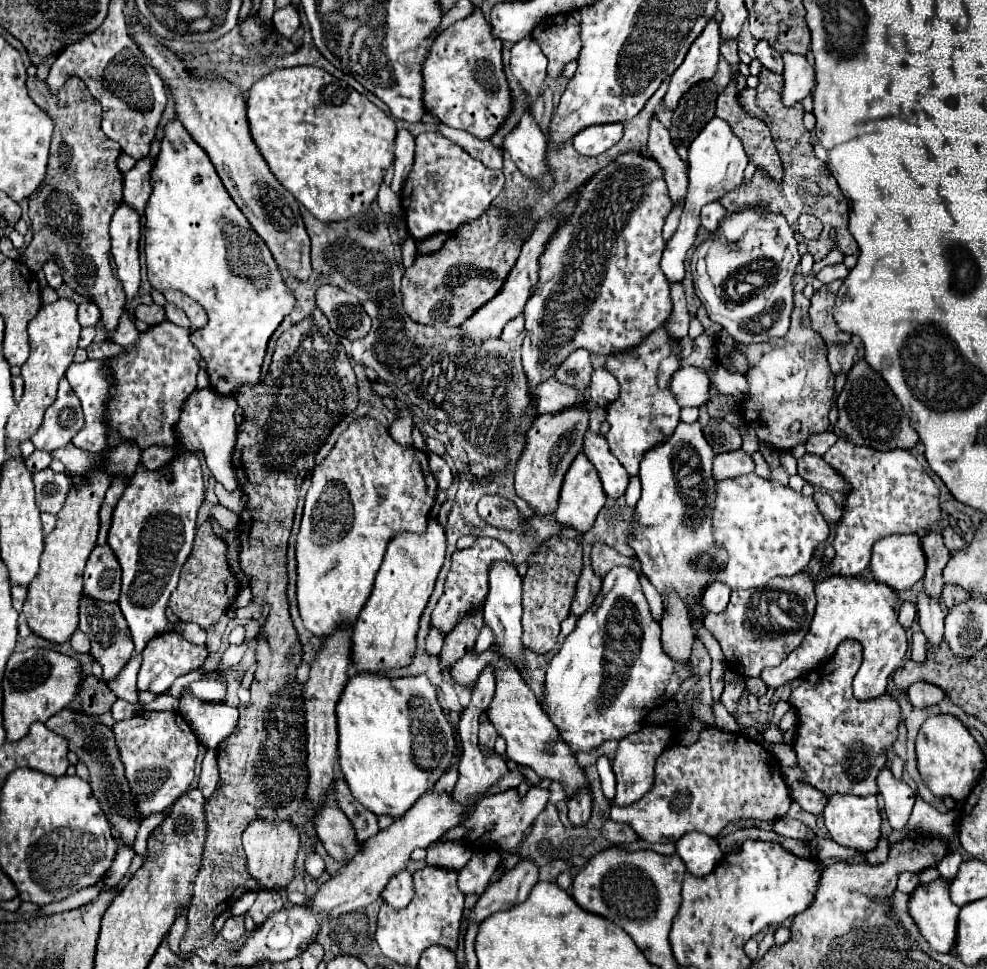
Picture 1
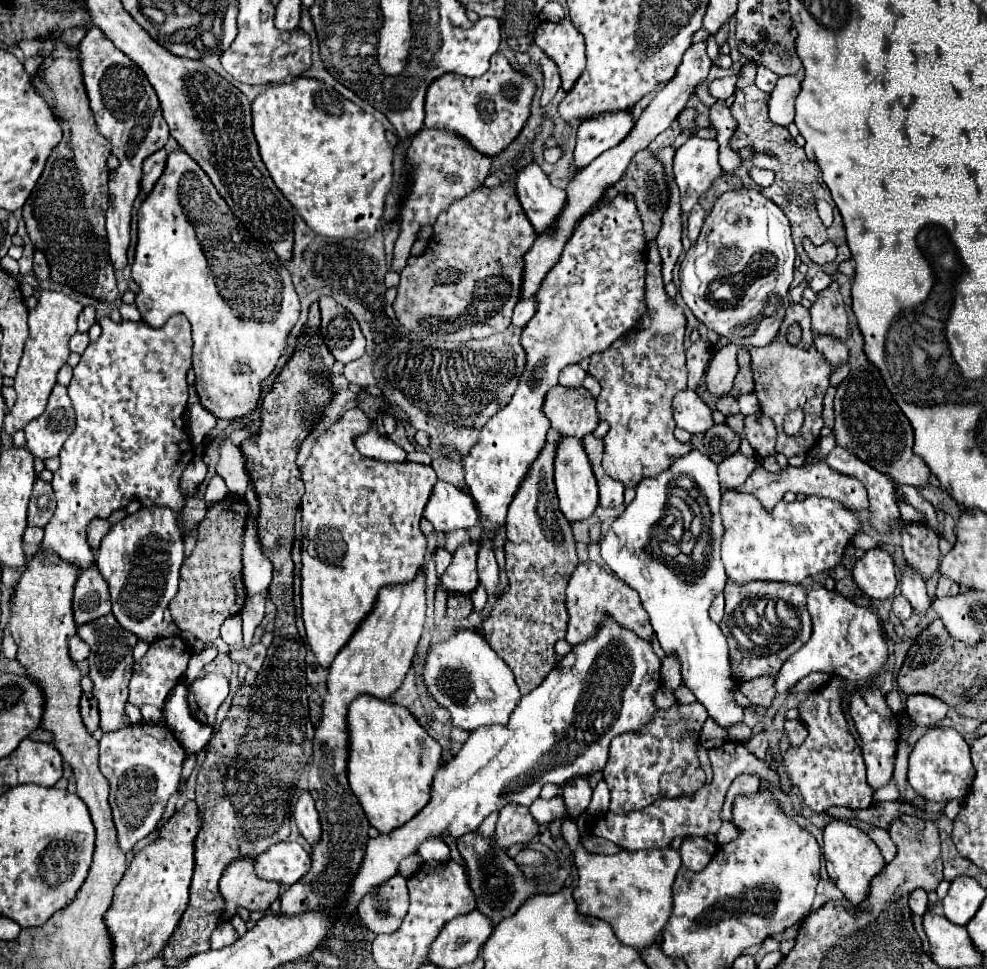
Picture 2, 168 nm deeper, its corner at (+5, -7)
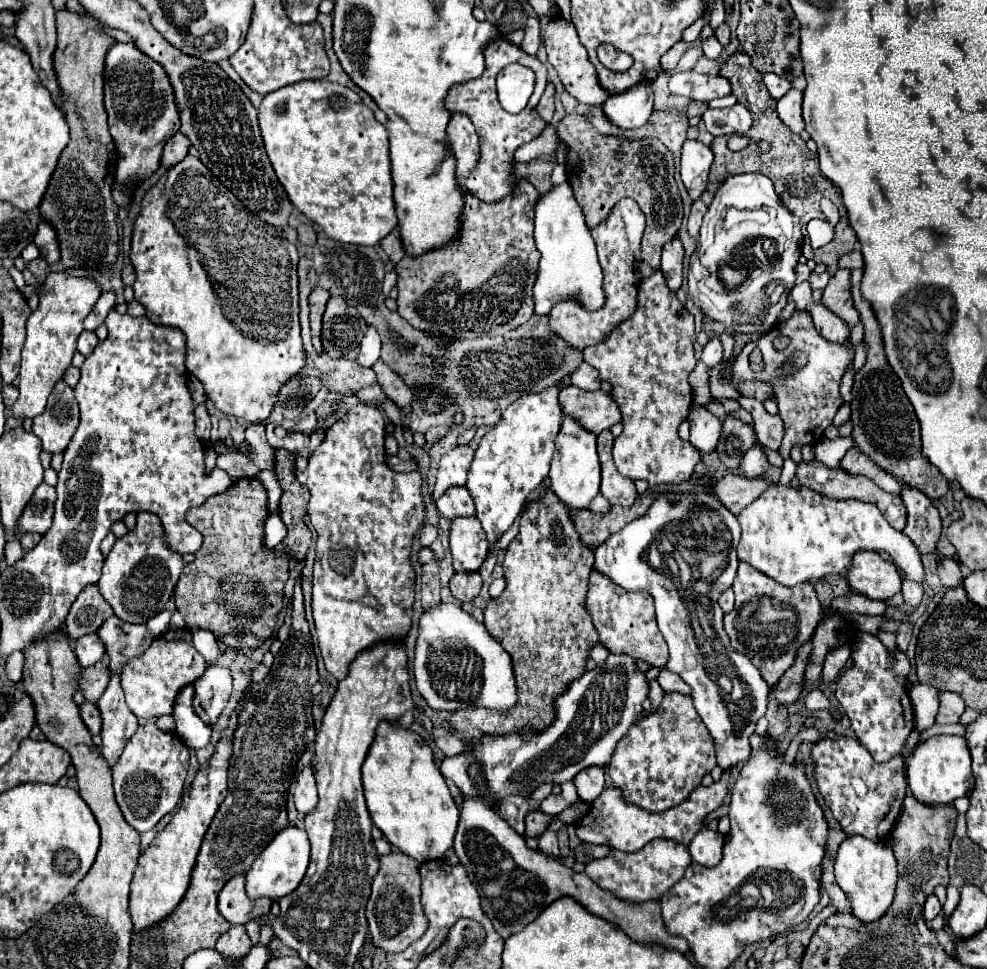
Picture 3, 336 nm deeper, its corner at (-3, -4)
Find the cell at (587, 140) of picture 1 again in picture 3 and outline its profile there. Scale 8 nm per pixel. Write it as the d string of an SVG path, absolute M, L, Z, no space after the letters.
M640 82L638 86L632 86L626 92L612 94L602 108L610 122L628 130L628 128L640 128L648 122L652 114L652 102L654 96L650 82Z

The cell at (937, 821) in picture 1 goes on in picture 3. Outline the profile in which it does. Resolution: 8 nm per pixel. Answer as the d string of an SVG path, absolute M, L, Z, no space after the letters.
M912 684L910 686L910 700L914 706L914 718L916 718L916 730L926 730L934 724L934 718L938 714L938 696L940 690L932 688L930 684Z

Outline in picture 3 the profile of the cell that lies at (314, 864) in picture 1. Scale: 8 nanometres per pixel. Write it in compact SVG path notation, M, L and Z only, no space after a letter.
M286 826L282 828L272 842L258 854L258 858L252 862L250 870L246 872L246 894L250 900L256 898L270 898L272 902L278 902L286 894L294 892L298 884L302 882L306 868L310 862L310 842L306 836L306 830L298 826Z

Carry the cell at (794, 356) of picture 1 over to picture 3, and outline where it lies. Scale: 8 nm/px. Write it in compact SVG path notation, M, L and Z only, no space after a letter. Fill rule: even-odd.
M796 310L790 320L782 322L768 334L764 334L760 340L750 342L742 348L742 352L732 362L732 378L734 380L764 380L774 388L774 400L780 410L780 418L784 422L784 438L780 446L782 458L790 456L790 450L794 444L816 444L824 438L824 430L832 424L834 414L838 412L838 406L844 404L840 396L840 380L846 372L848 364L854 358L854 348L850 342L836 344L828 342L826 338L820 338L816 334L816 328L812 326L812 318L806 310ZM776 336L788 336L790 344L784 352L776 352L772 346L772 340ZM756 348L762 350L764 356L764 370L754 372L750 368L748 356Z

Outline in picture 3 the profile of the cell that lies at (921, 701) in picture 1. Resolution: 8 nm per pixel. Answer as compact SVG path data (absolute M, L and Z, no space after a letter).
M942 692L940 694L940 710L936 716L938 724L956 724L960 722L962 712L966 710L966 702L956 692Z

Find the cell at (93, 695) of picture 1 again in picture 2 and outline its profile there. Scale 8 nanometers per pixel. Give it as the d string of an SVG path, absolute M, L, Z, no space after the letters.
M84 693L80 699L80 713L84 719L84 725L90 733L94 733L100 727L100 711L98 711L98 701L92 693Z

